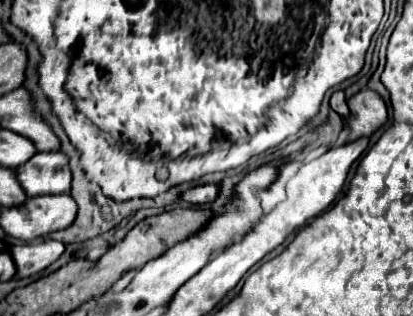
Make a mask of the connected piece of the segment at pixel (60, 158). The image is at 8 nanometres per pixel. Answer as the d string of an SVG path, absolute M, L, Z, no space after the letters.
M63 151L35 153L17 169L17 179L29 197L61 195L71 189L71 169Z

